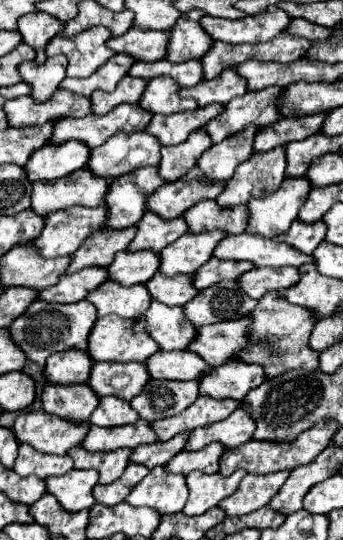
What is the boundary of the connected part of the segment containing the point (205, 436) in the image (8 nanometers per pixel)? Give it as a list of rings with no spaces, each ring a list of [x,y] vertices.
[[[237,407],[225,421],[213,423],[209,427],[199,427],[189,433],[185,451],[203,449],[209,443],[221,443],[225,449],[235,449],[251,439],[255,423],[243,407]]]

